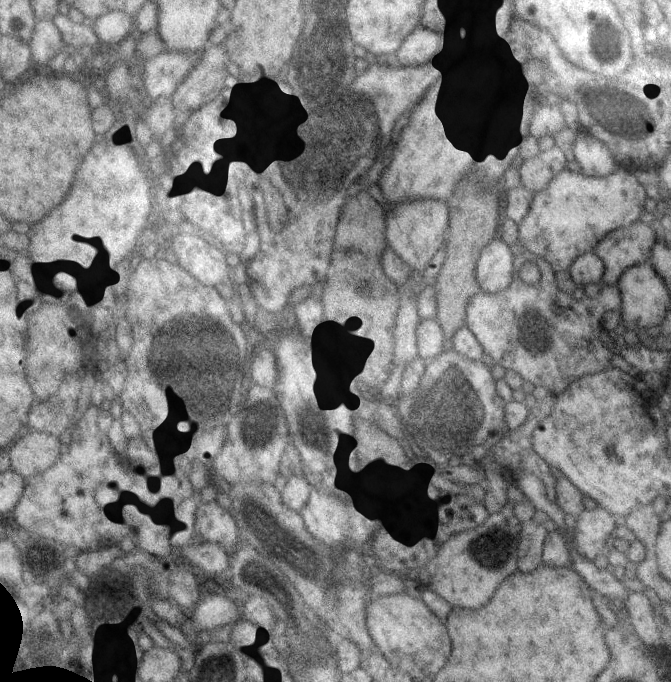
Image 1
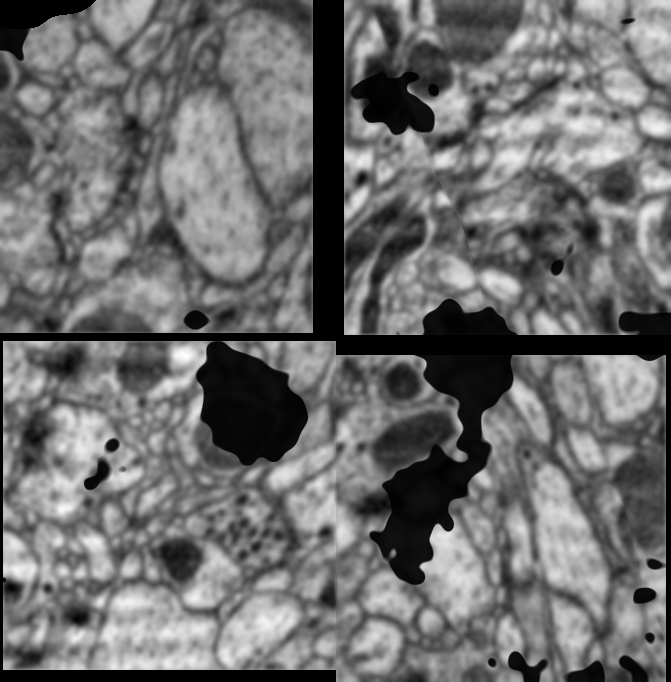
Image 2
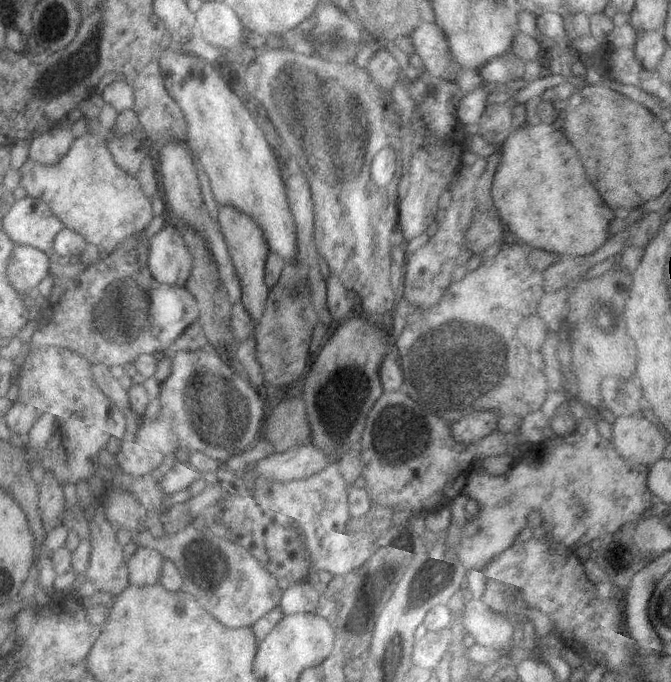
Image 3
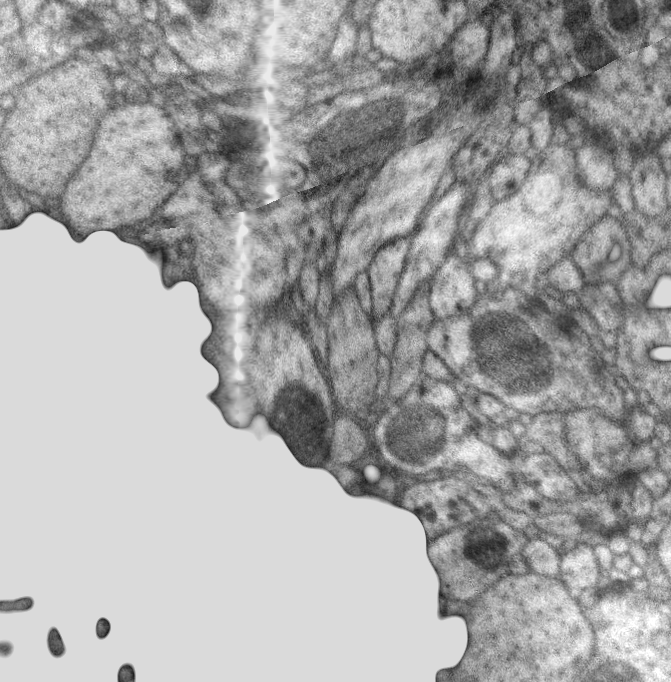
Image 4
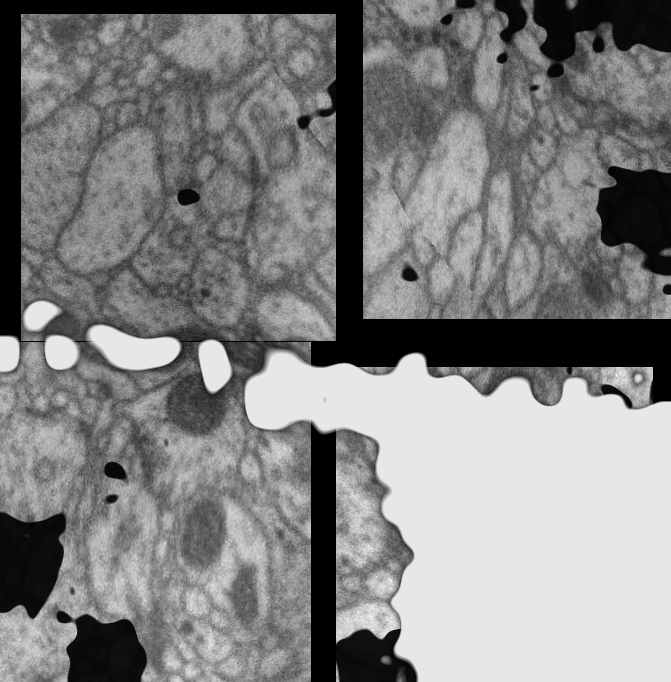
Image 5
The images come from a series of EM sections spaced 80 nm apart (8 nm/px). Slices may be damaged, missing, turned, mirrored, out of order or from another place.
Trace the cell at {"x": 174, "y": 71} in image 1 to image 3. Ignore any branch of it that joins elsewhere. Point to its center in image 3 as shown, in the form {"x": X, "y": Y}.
{"x": 507, "y": 68}

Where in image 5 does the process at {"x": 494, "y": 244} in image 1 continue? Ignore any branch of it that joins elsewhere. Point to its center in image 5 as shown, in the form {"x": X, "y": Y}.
{"x": 523, "y": 263}

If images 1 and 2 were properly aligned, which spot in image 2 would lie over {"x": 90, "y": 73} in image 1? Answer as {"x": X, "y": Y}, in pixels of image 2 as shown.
{"x": 221, "y": 8}

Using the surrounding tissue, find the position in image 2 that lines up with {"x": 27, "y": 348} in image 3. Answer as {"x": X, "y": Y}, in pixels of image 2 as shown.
{"x": 48, "y": 409}

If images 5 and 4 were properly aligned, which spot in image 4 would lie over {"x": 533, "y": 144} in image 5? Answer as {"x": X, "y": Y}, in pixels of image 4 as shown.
{"x": 493, "y": 172}

